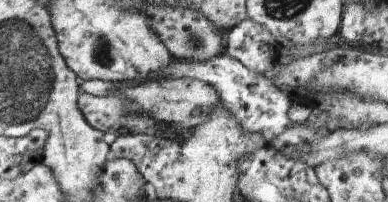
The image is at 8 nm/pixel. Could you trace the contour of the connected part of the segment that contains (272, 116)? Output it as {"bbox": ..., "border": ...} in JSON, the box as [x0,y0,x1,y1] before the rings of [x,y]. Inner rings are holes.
{"bbox":[163,53,296,144],"border":[[[220,53],[210,60],[178,61],[173,59],[170,66],[164,68],[163,79],[197,79],[206,82],[218,92],[222,107],[230,110],[230,114],[236,118],[244,128],[244,132],[248,134],[260,134],[269,144],[284,130],[294,126],[296,122],[292,122],[290,118],[290,106],[292,100],[283,94],[279,88],[272,83],[265,75],[260,75],[250,71],[243,66],[238,60],[231,58],[226,53]]]}

